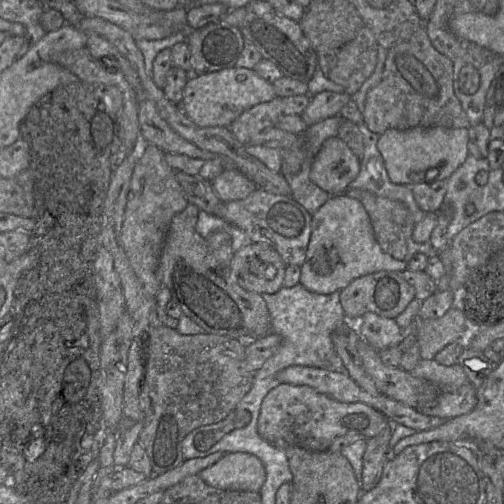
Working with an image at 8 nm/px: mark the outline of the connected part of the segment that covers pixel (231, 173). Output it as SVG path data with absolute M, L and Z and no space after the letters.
M225 169L211 180L211 185L221 202L246 198L258 187L238 169Z

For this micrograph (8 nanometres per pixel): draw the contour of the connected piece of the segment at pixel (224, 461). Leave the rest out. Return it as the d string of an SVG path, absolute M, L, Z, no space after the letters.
M242 452L225 454L198 475L206 484L217 489L259 493L266 479L260 459Z

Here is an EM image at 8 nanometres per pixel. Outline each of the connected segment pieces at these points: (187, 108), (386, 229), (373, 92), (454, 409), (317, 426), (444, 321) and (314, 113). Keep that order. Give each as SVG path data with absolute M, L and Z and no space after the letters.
M231 67L200 75L191 74L183 90L181 108L200 127L229 127L242 112L275 96L272 84L253 69Z
M348 188L344 194L362 203L381 249L397 260L404 260L407 253L404 225L408 215L405 204L355 188Z
M424 23L406 41L387 50L382 77L366 95L363 122L378 135L388 129L466 128L471 125L453 89L453 63L431 44Z
M360 339L358 343L358 352L364 370L371 377L381 394L414 408L424 415L452 419L470 413L477 405L476 388L470 382L466 382L454 392L445 392L430 381L412 376L400 366L390 367L385 365L380 359L379 352L363 339Z
M279 384L262 401L257 431L262 439L283 450L299 446L322 452L339 436L352 434L368 440L390 424L380 411L365 403L338 402L306 385Z
M450 308L447 313L436 319L418 319L418 345L422 359L431 360L445 346L461 342L473 331L464 312Z
M320 92L310 96L309 104L302 112L301 117L309 127L329 117L338 115L341 108L346 105L350 99L351 96L345 92Z

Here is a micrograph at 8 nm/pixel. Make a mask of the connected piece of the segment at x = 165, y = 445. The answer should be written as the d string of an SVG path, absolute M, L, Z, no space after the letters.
M150 326L146 333L146 349L145 349L145 374L140 391L140 407L143 412L143 428L140 432L138 442L145 449L150 464L152 467L153 475L164 474L177 466L181 465L185 460L182 456L181 445L183 439L193 430L200 426L206 426L218 423L225 419L230 412L232 412L242 398L249 392L252 387L254 374L246 368L246 345L242 344L239 340L228 336L221 336L211 333L201 333L195 335L183 335L180 334L176 329L161 326L152 327Z

